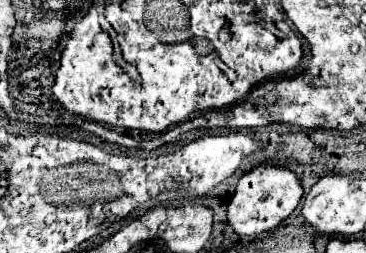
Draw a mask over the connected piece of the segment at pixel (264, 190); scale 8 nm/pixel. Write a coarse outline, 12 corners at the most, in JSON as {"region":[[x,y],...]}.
{"region":[[265,164],[227,206],[237,236],[271,232],[297,208],[293,172]]}

